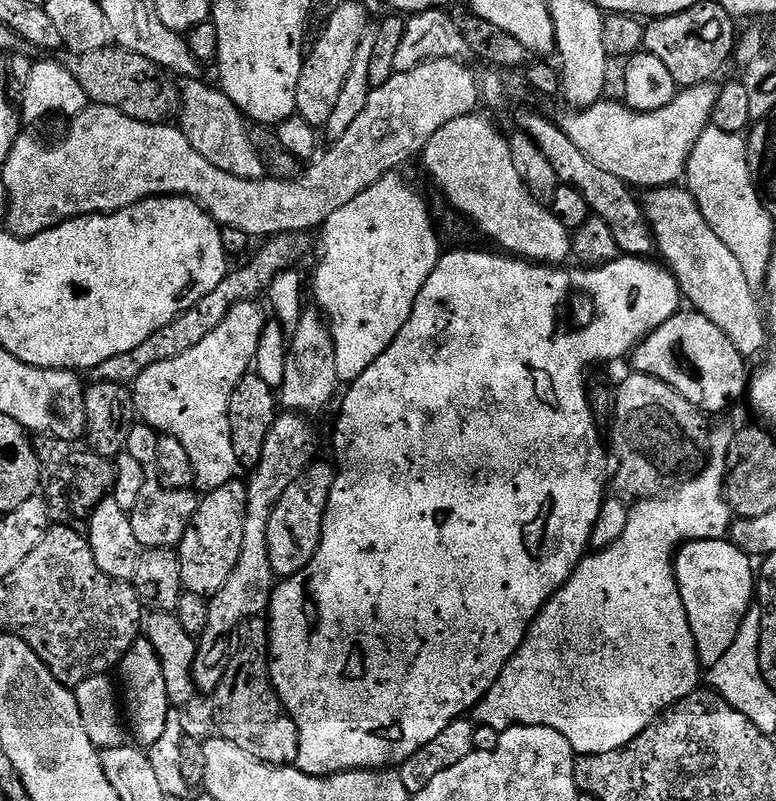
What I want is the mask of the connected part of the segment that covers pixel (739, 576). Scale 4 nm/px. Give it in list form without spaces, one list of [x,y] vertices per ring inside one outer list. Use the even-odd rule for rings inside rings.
[[[731,539],[723,540],[690,540],[681,544],[675,557],[676,581],[682,598],[682,606],[688,615],[692,637],[696,639],[696,657],[700,659],[700,667],[711,670],[725,657],[730,646],[738,637],[744,615],[754,603],[754,593],[758,588],[758,572],[752,564],[753,557],[747,556]]]

